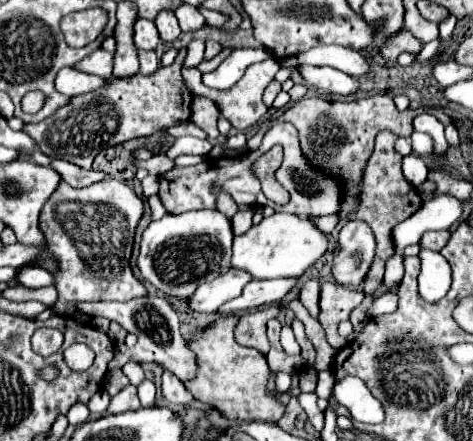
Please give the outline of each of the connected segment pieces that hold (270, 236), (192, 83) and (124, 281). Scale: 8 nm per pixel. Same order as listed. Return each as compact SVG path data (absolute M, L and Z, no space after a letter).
M273 213L271 217L265 217L259 225L253 225L241 237L235 237L231 265L249 271L255 279L299 277L323 257L327 247L327 235L321 233L307 217L291 213Z
M265 59L265 61L261 61L261 63L249 65L247 71L245 71L245 75L243 75L232 88L227 89L227 91L213 91L213 89L203 85L200 81L201 71L199 71L199 69L195 69L195 67L191 67L191 69L185 69L185 67L183 67L183 69L181 69L183 81L185 81L185 85L191 93L194 96L202 95L203 97L213 99L215 105L219 107L219 111L223 113L223 117L225 117L235 129L239 129L239 131L243 131L243 129L255 125L255 123L267 113L267 107L265 107L265 103L261 101L261 95L263 95L265 87L269 85L269 81L275 77L277 71L279 71L279 63L277 63L275 59Z
M105 179L85 189L73 189L65 183L65 193L57 193L45 203L39 229L43 231L51 253L55 257L59 255L59 269L53 273L53 287L59 293L55 303L57 315L73 315L77 311L75 305L81 301L129 301L147 295L145 285L133 275L129 265L135 229L143 217L143 211L143 199L117 179Z

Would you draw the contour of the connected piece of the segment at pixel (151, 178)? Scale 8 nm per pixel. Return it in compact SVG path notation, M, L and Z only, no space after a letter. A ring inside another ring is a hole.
M149 174L142 180L143 197L149 198L152 195L156 195L159 190L159 177Z

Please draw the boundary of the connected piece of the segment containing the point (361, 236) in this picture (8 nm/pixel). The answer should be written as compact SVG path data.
M351 219L339 231L339 253L333 259L333 277L341 285L359 287L375 257L375 237L367 223Z

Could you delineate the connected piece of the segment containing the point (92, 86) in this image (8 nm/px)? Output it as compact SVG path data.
M65 67L57 73L57 79L55 79L55 87L57 91L65 93L65 95L81 95L81 93L91 93L99 87L103 87L107 83L107 79L103 77L97 77L97 75L91 75L91 73L83 73L79 69L73 69L73 67Z

